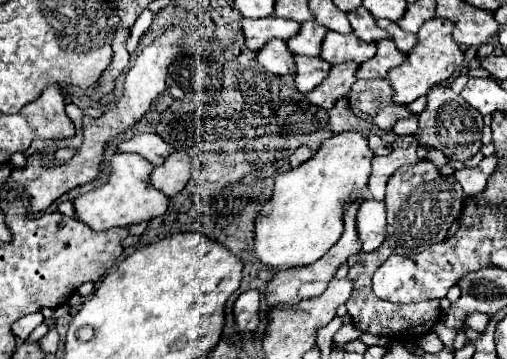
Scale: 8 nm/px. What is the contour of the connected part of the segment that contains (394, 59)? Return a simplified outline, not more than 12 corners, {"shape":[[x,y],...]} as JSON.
{"shape":[[392,39],[378,41],[372,59],[358,67],[358,79],[386,77],[404,61]]}

